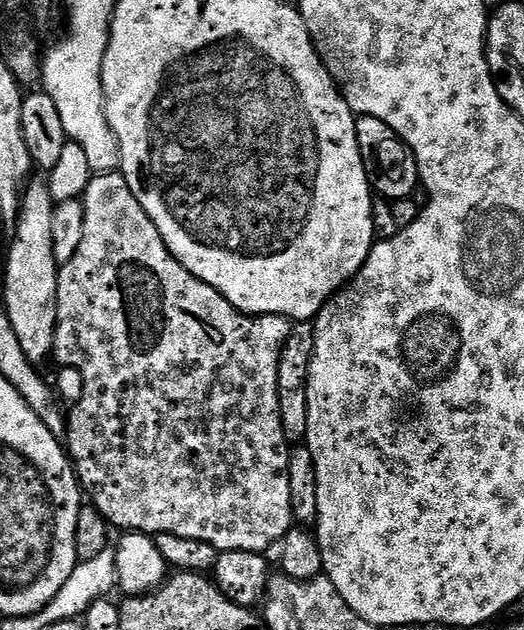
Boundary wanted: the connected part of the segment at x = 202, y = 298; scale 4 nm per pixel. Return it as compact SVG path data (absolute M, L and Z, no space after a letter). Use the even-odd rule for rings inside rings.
M96 173L81 195L81 201L83 203L83 235L81 236L81 244L77 244L77 252L73 252L73 260L64 262L59 266L59 279L57 280L57 324L55 325L55 349L53 351L53 358L54 361L59 361L57 363L60 367L72 366L83 377L84 390L81 392L80 398L70 407L71 414L69 410L69 413L66 415L67 431L65 435L65 450L74 465L75 476L79 479L82 493L86 497L87 494L91 497L88 498L90 505L98 510L106 523L112 527L120 526L120 531L123 532L150 534L152 536L156 534L172 534L173 536L185 536L189 540L205 540L205 544L213 544L213 548L217 552L225 550L240 550L241 552L253 552L254 554L267 552L270 546L272 549L272 547L279 543L293 529L291 493L289 492L291 450L289 449L289 443L283 431L283 425L281 424L281 408L279 407L279 363L284 357L283 341L290 336L292 323L286 318L279 317L277 314L260 314L258 316L244 314L243 311L238 310L233 304L229 304L229 300L225 300L225 296L221 296L209 284L205 284L197 276L190 274L169 252L169 248L165 244L161 232L157 232L157 228L153 224L153 220L149 220L145 208L141 208L141 204L137 204L137 196L133 196L133 192L129 188L127 181L123 178L122 173Z

